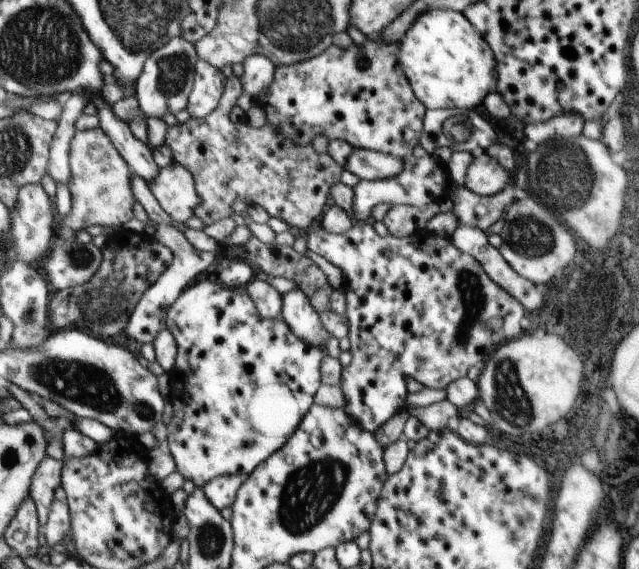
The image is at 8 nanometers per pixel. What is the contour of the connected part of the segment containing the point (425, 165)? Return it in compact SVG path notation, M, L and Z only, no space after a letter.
M425 154L420 158L409 156L403 160L403 163L404 171L396 178L375 181L361 180L353 188L352 215L357 223L364 223L368 217L371 217L373 207L377 207L381 203L389 203L392 206L410 205L422 208L429 202L439 200L446 195L449 173L444 162L439 162L432 155Z

